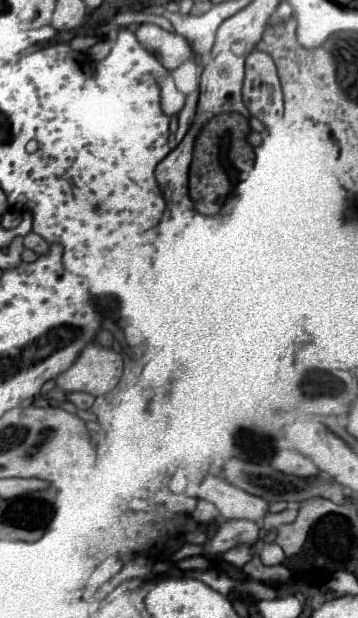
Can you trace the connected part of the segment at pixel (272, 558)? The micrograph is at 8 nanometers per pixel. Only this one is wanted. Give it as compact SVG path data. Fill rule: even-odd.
M267 543L261 551L263 565L281 565L283 559L285 559L285 553L277 543Z

